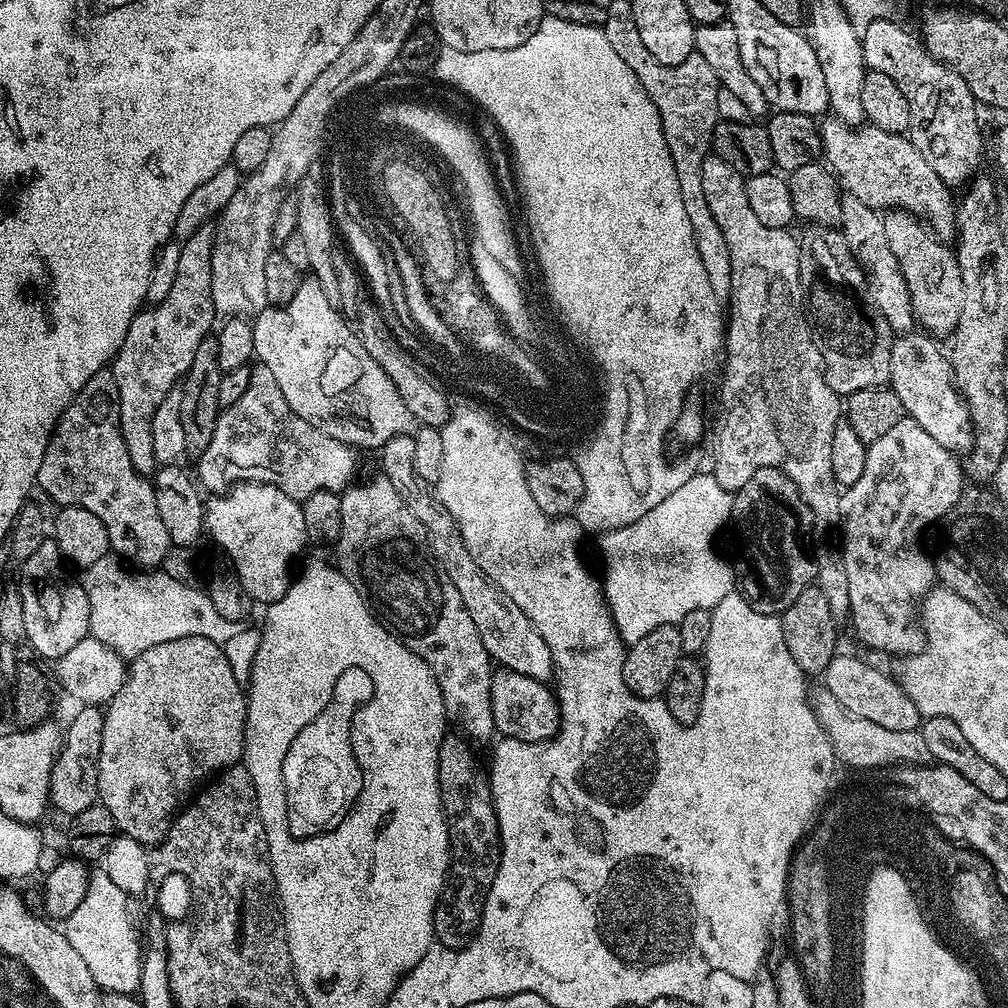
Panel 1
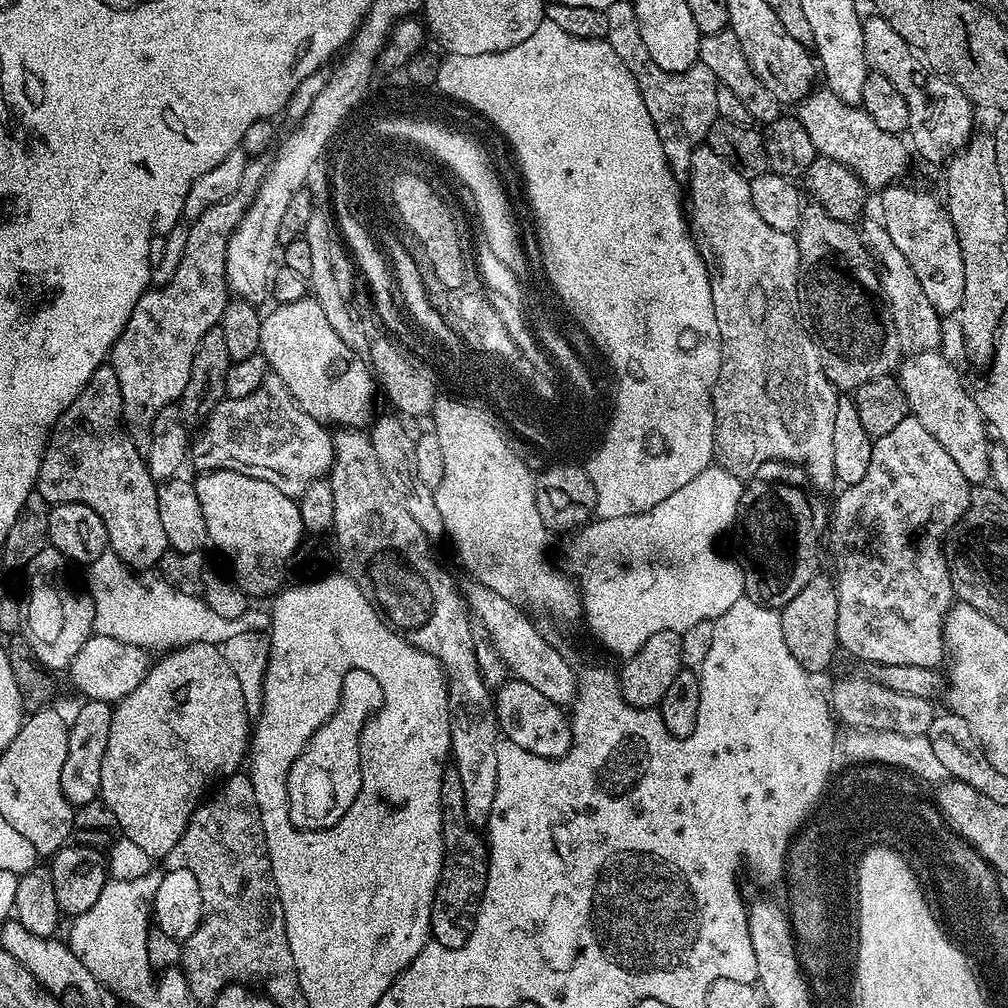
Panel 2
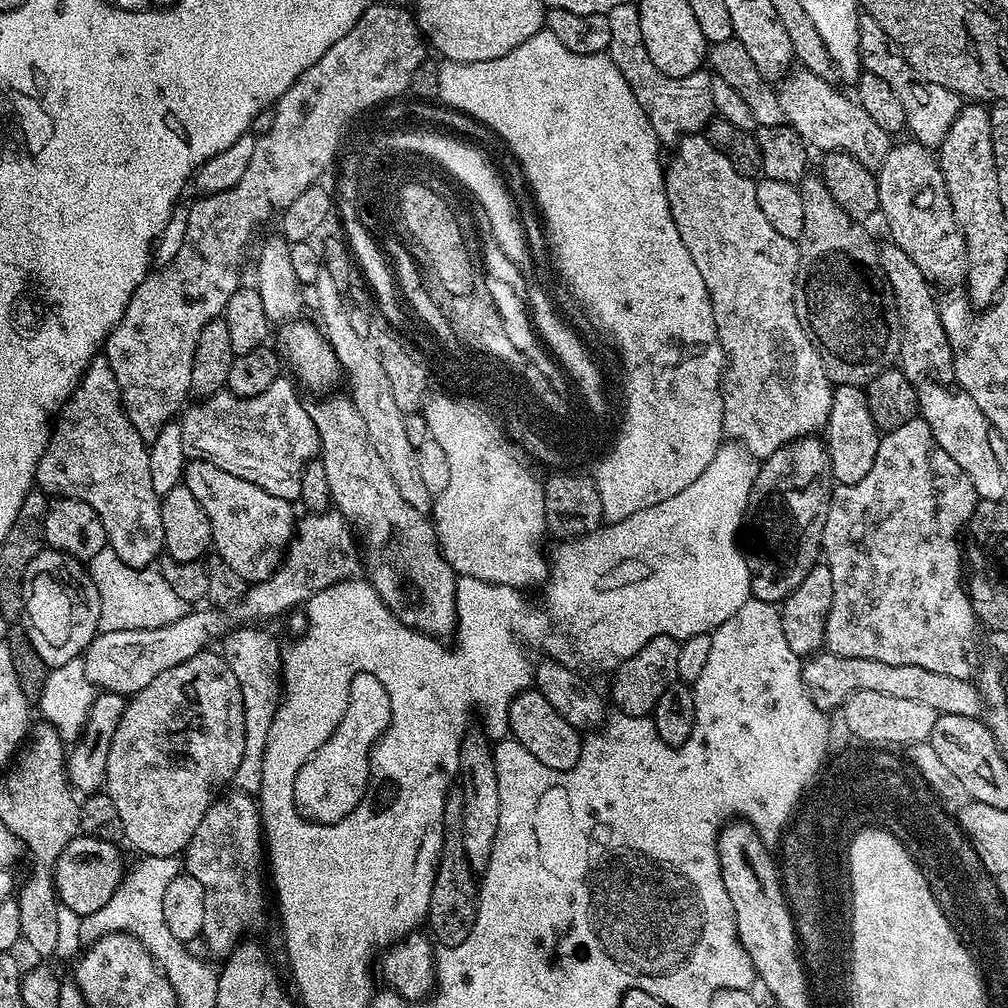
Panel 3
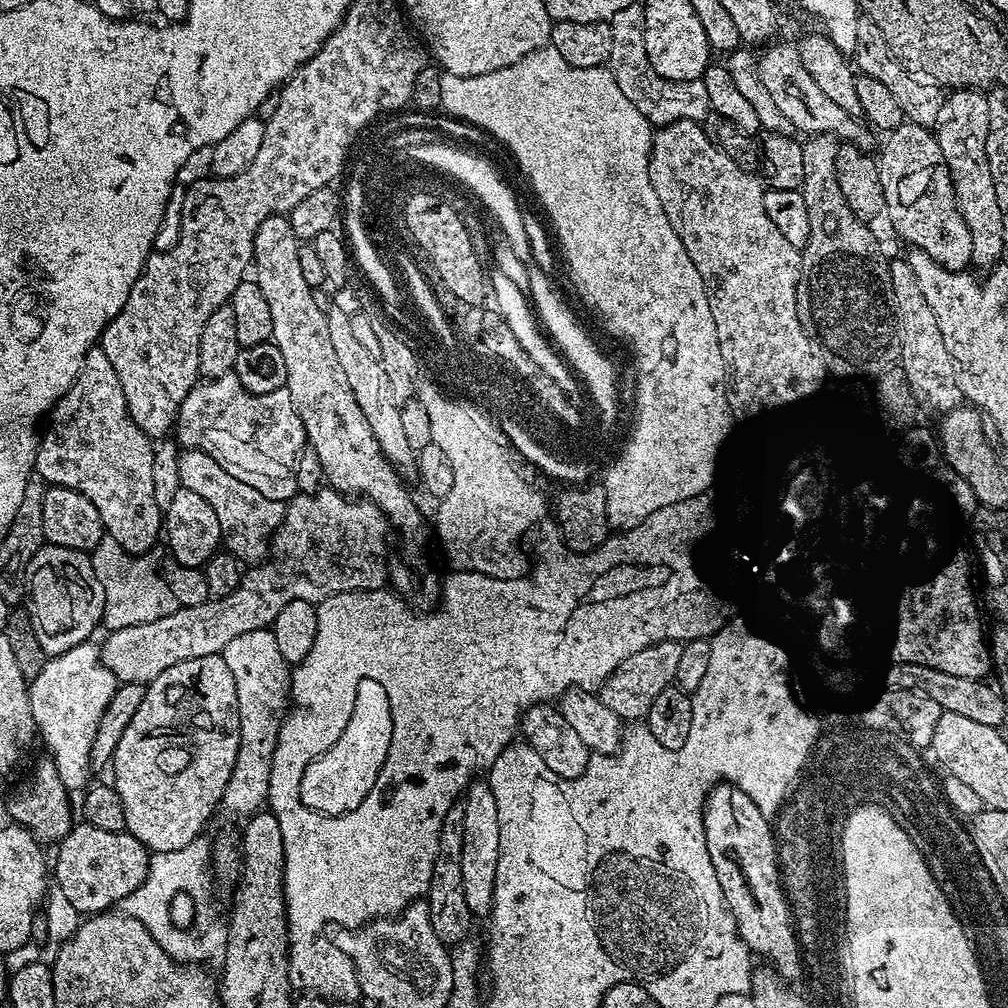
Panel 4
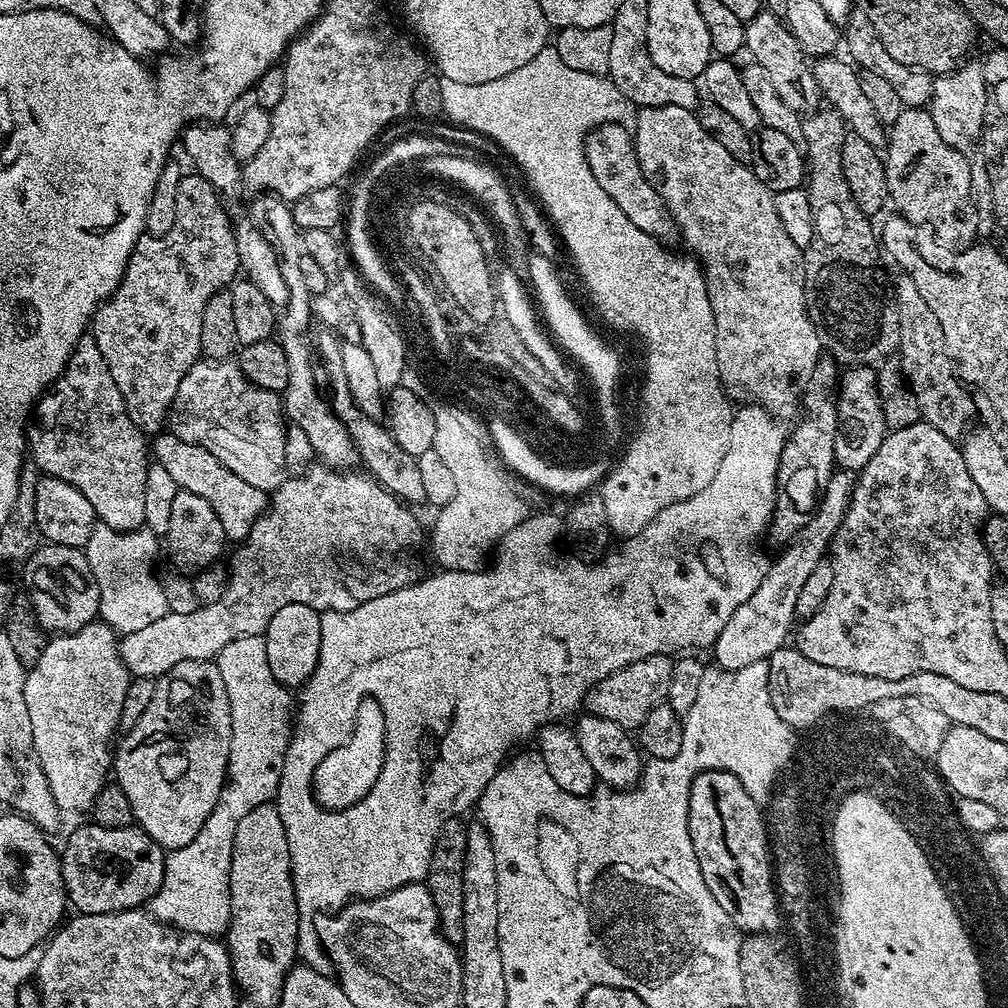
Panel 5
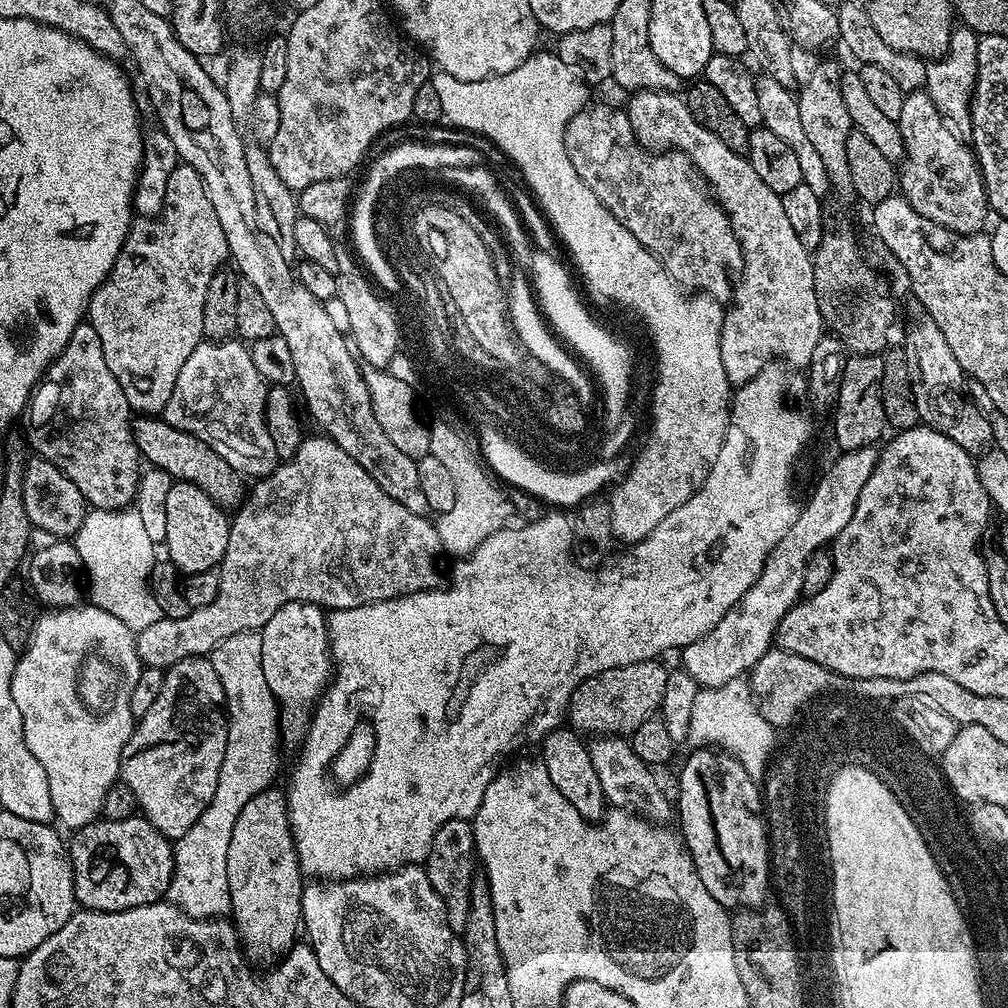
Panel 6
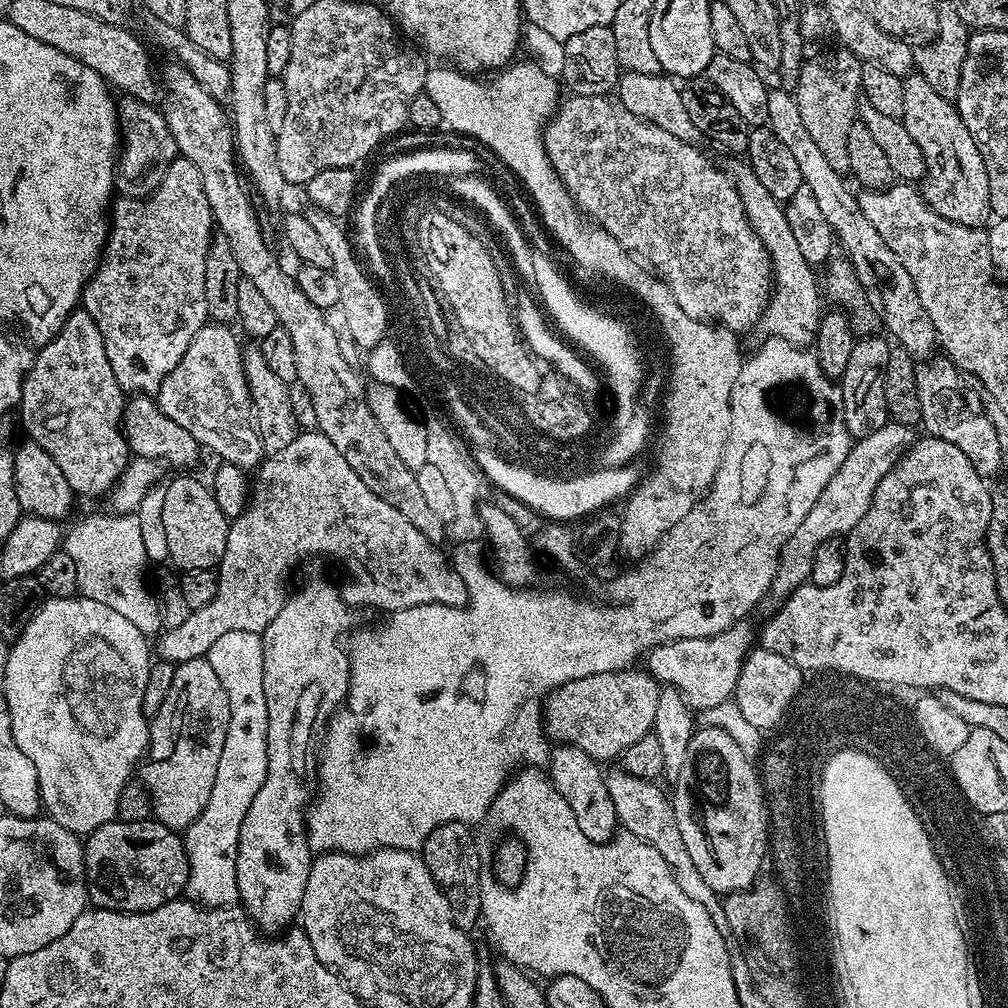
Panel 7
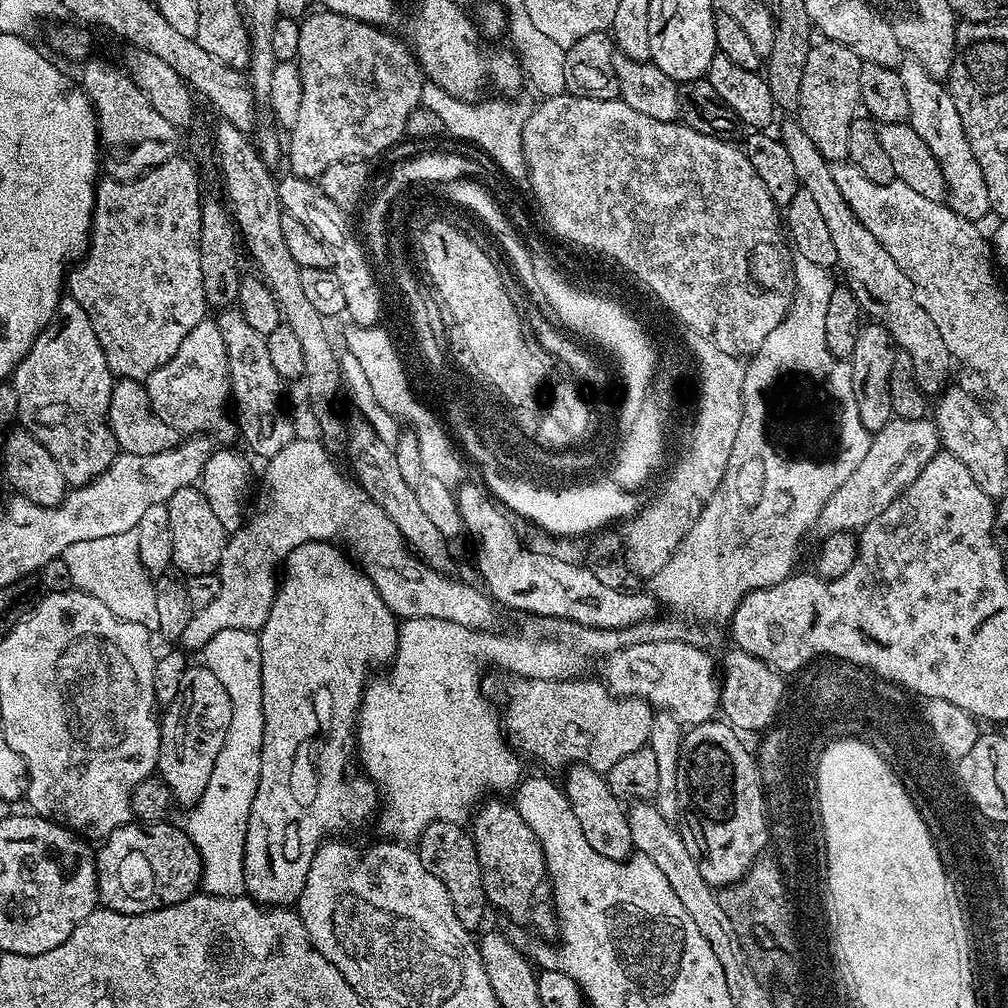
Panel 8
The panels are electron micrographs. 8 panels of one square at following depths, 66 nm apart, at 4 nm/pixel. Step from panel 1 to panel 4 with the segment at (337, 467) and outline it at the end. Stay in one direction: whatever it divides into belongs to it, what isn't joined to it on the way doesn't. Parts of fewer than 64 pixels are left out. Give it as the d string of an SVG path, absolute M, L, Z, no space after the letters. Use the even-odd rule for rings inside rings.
M233 374L214 376L197 382L190 394L186 394L178 410L174 436L181 449L196 448L210 454L210 458L214 458L214 462L218 462L218 466L222 466L226 474L234 474L238 482L254 486L254 490L258 490L258 494L266 494L266 498L287 502L297 495L296 459L306 447L306 437L302 418L298 418L294 402L290 402L290 390L287 386L268 394L248 393Z

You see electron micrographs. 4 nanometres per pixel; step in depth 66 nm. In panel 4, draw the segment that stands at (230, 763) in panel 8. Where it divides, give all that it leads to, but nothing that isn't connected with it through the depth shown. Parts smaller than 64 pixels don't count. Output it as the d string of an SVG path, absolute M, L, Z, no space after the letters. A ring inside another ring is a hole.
M271 627L258 630L246 630L246 634L238 634L226 642L222 653L226 666L230 666L230 674L234 678L234 690L238 690L238 758L234 758L234 770L230 774L230 782L226 782L223 807L232 812L252 814L265 807L270 790L270 766L274 758L274 746L278 742L280 727L288 714L292 695L292 674L290 665L278 651L278 642L274 642ZM201 834L197 840L190 842L190 846L182 846L182 850L151 853L148 857L148 873L142 882L142 886L138 886L138 890L134 890L134 894L130 894L125 900L120 901L118 905L119 911L123 915L140 922L150 932L154 942L158 942L158 946L162 946L162 950L166 950L169 958L176 961L177 964L194 966L192 964L204 963L216 968L216 970L223 969L226 962L224 941L228 939L228 926L223 919L221 921L216 920L215 914L208 909L208 876L210 877L210 840L207 835ZM183 892L196 903L196 933L187 932L186 929L179 928L172 921L172 903Z

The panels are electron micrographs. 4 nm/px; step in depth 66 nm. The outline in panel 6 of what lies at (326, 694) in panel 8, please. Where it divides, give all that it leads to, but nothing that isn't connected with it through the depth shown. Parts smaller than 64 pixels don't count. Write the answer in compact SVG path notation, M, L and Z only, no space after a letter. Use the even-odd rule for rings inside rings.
M296 600L293 604L282 606L282 610L278 610L278 614L274 614L259 633L262 638L262 672L266 674L266 684L280 705L283 743L299 746L308 735L312 713L334 675L325 609ZM279 787L267 788L259 792L246 806L242 806L242 814L238 814L238 822L234 822L234 834L230 836L230 854L227 855L227 877L230 881L231 919L236 925L236 933L240 935L240 946L244 955L253 965L279 965L281 959L298 943L302 932L302 894L306 877L300 868L300 859L296 842L292 837L292 827L288 817L288 798Z

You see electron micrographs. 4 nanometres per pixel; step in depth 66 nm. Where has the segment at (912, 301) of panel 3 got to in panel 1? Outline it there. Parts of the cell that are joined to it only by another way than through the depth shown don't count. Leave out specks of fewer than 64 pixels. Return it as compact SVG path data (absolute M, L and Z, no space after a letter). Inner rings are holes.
M841 195L842 222L840 228L846 238L846 246L860 263L865 276L868 277L868 293L874 306L886 318L893 333L908 334L917 327L916 315L910 302L910 290L906 286L906 278L902 278L902 266L898 266L898 258L890 250L890 241L886 238L884 216L877 209L866 206L866 202L858 202L858 198Z

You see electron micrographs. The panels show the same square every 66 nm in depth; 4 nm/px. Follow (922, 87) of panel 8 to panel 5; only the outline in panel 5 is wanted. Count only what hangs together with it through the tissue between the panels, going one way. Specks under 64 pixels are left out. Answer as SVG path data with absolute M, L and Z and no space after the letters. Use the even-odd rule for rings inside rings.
M904 107L890 126L882 155L888 194L899 215L911 224L928 227L948 246L968 246L977 239L981 213L972 195L972 164L938 134L927 107Z

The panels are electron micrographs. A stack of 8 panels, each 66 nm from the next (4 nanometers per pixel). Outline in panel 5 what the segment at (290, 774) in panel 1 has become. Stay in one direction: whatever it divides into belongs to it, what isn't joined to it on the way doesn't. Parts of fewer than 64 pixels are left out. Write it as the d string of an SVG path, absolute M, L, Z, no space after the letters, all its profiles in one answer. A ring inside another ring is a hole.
M382 722L357 723L351 738L347 739L342 746L338 746L338 750L330 750L330 754L326 758L322 758L322 762L318 762L318 770L314 770L312 779L312 795L315 796L317 802L327 808L329 812L337 812L343 808L354 806L359 800L366 798L366 794L370 794L374 782L378 782L378 774L382 774L386 754L386 746L382 741L385 738L386 728ZM360 736L365 736L368 740L372 740L376 736L376 740L380 742L367 744L366 741L360 740Z

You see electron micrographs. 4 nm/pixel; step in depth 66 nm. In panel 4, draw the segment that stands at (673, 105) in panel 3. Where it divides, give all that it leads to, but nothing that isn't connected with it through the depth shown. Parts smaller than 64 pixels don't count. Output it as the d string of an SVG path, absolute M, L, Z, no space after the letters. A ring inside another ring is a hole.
M643 3L622 6L622 10L612 16L610 23L612 37L607 67L612 69L622 94L626 94L626 98L638 106L638 114L642 114L653 126L673 124L679 120L703 121L710 111L710 97L706 95L703 79L674 82L670 78L662 78L662 74L650 66L650 58L646 54Z

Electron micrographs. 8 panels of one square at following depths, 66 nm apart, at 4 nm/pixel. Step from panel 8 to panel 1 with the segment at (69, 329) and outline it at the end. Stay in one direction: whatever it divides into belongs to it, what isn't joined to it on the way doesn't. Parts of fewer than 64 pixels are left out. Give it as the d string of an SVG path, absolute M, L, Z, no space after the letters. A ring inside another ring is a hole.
M101 370L94 374L94 378L90 378L90 382L86 382L86 386L82 386L82 390L78 390L78 394L66 406L52 430L52 437L48 439L42 466L38 466L35 487L39 491L41 488L56 506L78 506L82 510L90 510L90 514L96 515L106 526L111 551L137 569L159 569L168 551L174 547L170 534L166 534L166 526L158 514L153 481L134 470L130 454L126 451L126 442L122 442L118 386L111 371Z

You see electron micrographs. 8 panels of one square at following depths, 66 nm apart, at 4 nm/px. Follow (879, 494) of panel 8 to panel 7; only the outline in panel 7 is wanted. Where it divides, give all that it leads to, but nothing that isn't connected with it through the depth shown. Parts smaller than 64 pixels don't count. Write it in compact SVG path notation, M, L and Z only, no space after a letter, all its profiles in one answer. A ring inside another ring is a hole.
M889 421L886 427L874 431L873 434L859 437L853 443L845 462L842 462L837 473L831 476L830 482L826 484L814 506L802 518L801 525L783 544L778 570L770 589L773 595L783 598L807 583L812 575L814 550L830 537L846 536L850 529L862 520L862 515L869 509L873 494L882 478L915 443L916 434L913 432L915 431L907 424Z

